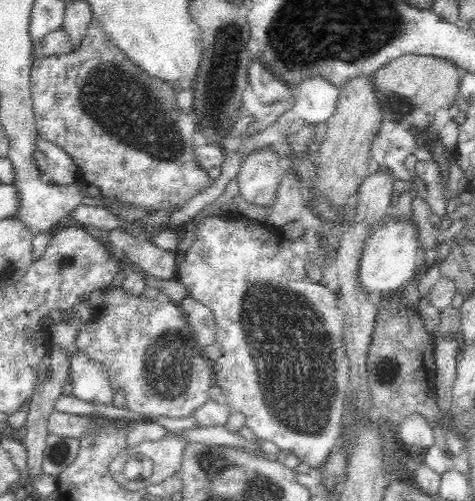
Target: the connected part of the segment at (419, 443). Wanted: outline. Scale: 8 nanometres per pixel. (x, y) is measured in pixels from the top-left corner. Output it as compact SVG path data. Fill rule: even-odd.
M421 414L407 416L397 428L399 428L399 434L397 434L399 446L403 446L413 458L421 456L427 448L435 444L435 438L433 438L435 430L427 422L427 418Z

